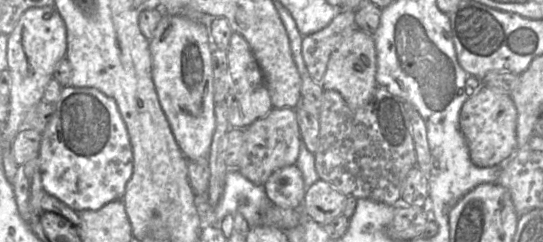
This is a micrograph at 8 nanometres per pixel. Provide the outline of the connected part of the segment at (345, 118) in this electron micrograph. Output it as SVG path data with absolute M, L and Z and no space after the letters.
M378 85L369 102L353 110L339 92L324 89L314 158L319 178L345 196L389 206L400 204L407 174L416 166L414 140L404 101Z

